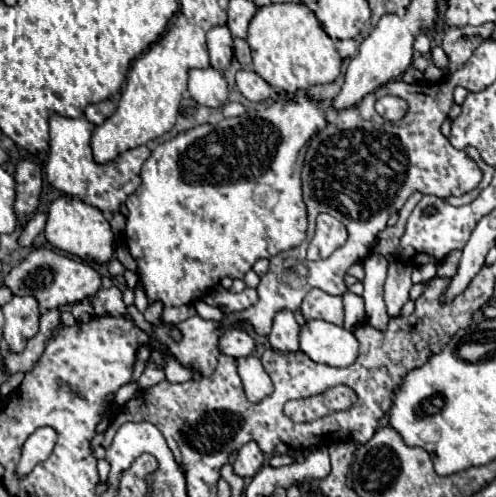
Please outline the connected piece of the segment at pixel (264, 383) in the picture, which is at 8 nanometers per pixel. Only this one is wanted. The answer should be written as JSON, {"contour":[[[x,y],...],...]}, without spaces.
{"contour":[[[247,356],[247,358],[239,358],[237,362],[239,362],[239,376],[243,380],[245,394],[251,402],[259,402],[263,400],[263,396],[273,392],[273,382],[259,358]]]}

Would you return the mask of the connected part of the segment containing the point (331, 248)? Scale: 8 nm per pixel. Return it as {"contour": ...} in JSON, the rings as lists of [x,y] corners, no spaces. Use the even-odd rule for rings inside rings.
{"contour":[[[319,214],[315,236],[307,248],[307,260],[323,260],[331,256],[341,244],[345,244],[345,240],[347,240],[345,226],[331,214]]]}

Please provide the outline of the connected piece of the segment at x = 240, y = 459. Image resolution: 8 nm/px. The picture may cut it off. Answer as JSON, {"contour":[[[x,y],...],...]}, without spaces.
{"contour":[[[247,442],[239,450],[237,460],[233,462],[233,472],[241,478],[253,478],[261,466],[263,466],[263,452],[255,442]]]}

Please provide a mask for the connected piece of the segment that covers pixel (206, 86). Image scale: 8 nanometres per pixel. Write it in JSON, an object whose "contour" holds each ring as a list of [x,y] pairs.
{"contour":[[[213,66],[203,70],[189,70],[189,94],[203,106],[221,108],[227,102],[229,88],[219,70]]]}

